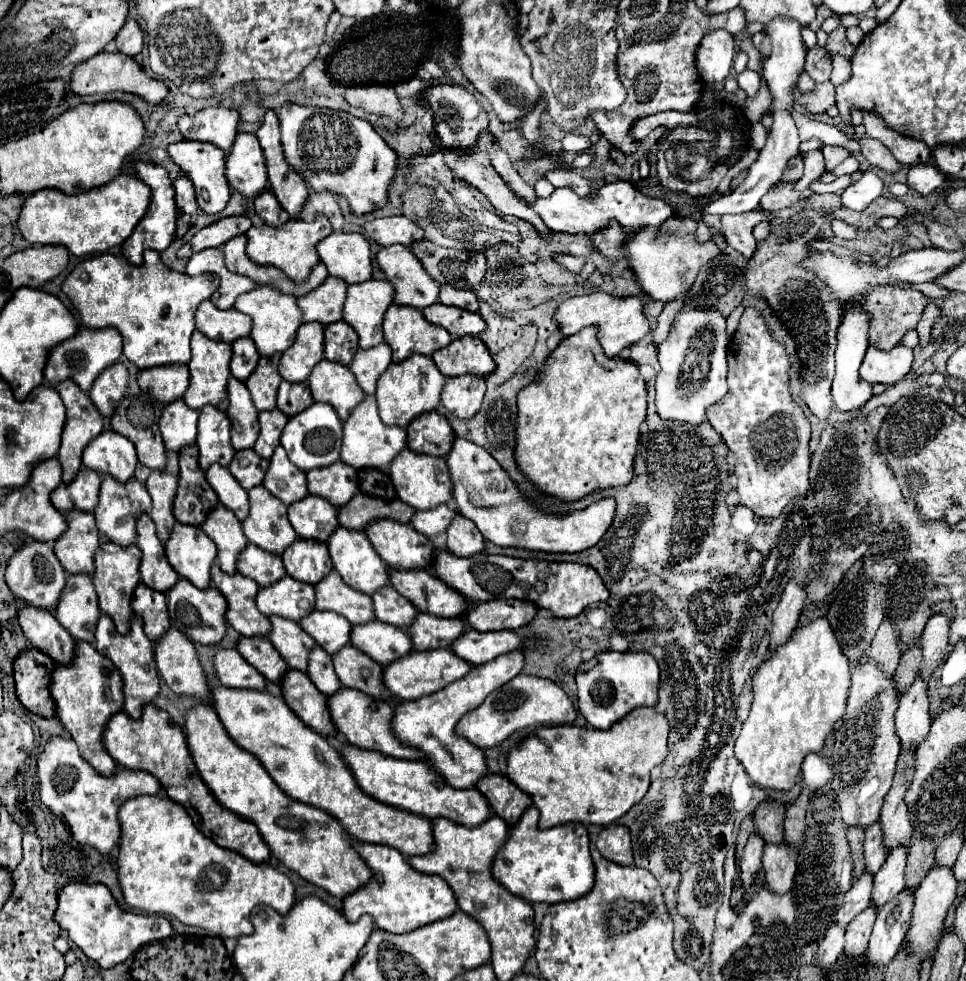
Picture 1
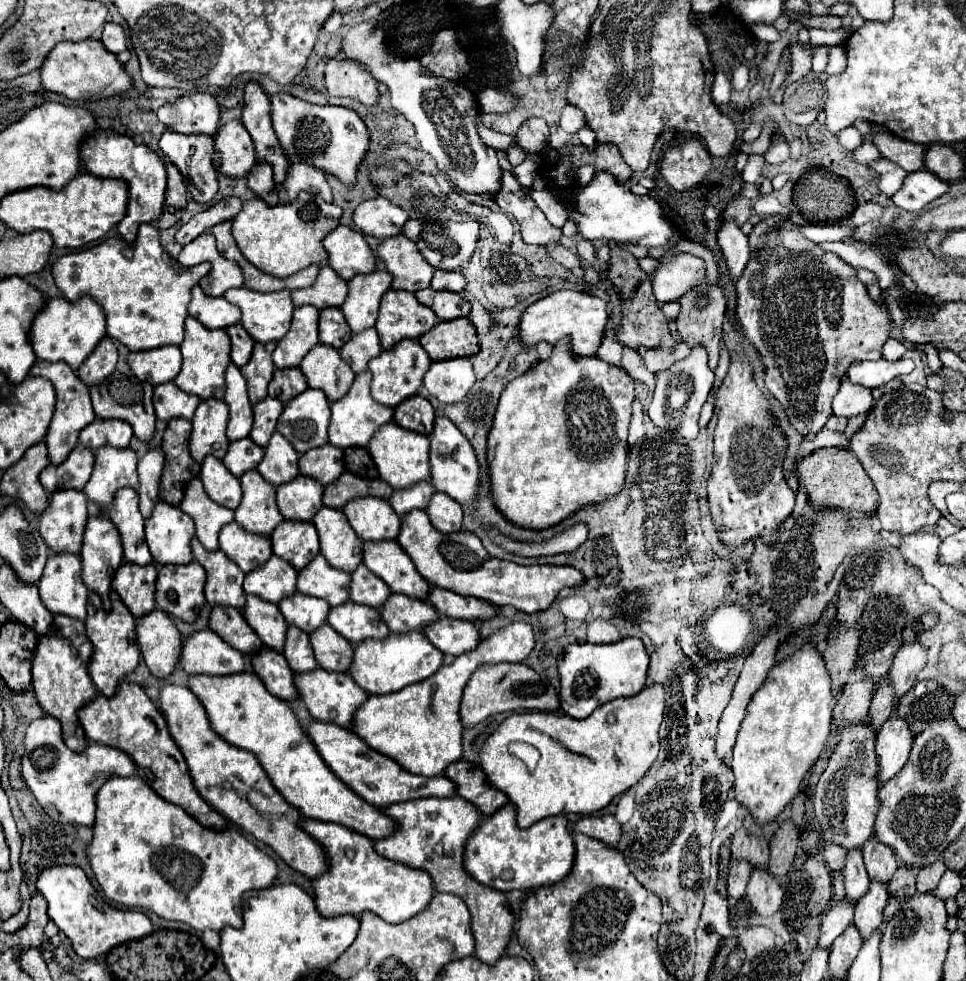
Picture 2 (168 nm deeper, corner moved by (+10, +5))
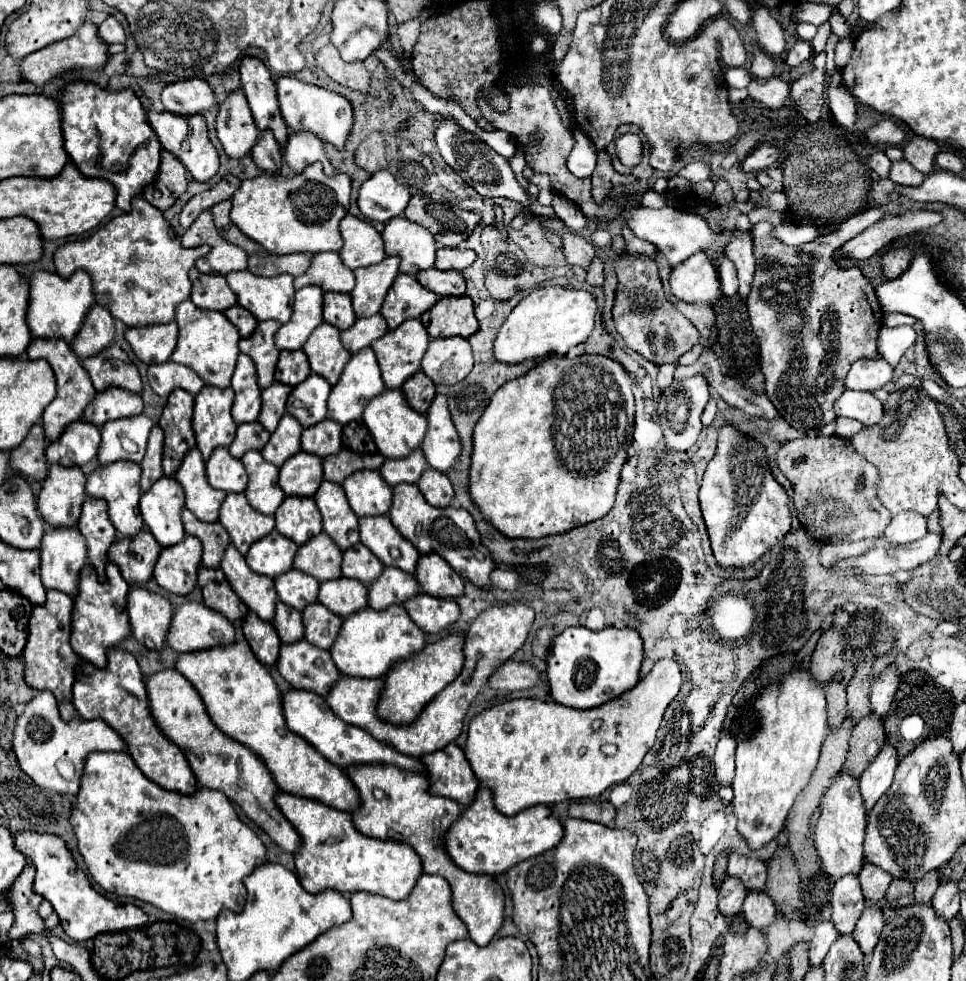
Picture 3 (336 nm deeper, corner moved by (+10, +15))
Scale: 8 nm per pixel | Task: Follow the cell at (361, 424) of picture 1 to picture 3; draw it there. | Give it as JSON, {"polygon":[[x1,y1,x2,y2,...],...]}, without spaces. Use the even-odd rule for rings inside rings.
{"polygon":[[370,347,362,349,358,355,352,355,352,359,348,361,346,369,340,375,340,381,332,387,332,393,328,397,328,417,332,421,338,421,340,425,348,425,352,421,360,421,364,407,378,397,380,393,384,393,384,381,380,377,380,369,376,363,376,355]]}

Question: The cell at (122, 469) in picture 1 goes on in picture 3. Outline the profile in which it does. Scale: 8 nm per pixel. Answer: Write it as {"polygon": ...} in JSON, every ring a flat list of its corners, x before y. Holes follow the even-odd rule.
{"polygon":[[110,387,104,393,98,393,94,397,94,401,86,407,82,419,96,427,102,427,108,421,136,417,140,413,142,413,142,397,140,395]]}

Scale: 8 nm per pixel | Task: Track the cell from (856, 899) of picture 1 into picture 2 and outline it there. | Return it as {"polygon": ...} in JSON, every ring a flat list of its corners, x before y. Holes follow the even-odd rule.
{"polygon":[[840,901,836,907,832,907,824,921,822,921,822,927,820,927,820,939,818,939,818,947,822,949,828,949,834,939,838,935,842,935,842,931,852,925,852,919,854,919,854,907,850,903,844,903]]}

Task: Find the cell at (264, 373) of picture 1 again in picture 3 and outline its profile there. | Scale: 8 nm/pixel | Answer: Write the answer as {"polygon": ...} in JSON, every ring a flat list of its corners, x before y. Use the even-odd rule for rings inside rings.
{"polygon":[[262,321,248,339,240,339,240,351,246,353,256,365,260,389,266,389,274,383,274,371,280,353,274,345,274,335,278,329,278,321]]}

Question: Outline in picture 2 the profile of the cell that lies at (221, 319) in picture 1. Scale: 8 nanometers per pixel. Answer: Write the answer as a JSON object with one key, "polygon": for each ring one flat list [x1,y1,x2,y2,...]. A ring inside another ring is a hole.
{"polygon":[[198,285,192,289,192,301,188,305,190,317,198,319,208,329,224,329,240,321,240,311,224,297,210,297]]}

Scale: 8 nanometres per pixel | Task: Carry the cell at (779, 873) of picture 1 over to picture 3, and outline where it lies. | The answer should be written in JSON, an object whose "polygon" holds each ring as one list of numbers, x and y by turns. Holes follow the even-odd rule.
{"polygon":[[748,891,746,899,744,899,744,909,742,911,744,911,746,921,752,927,762,929,762,931,774,921,774,917,778,913,774,901,764,891]]}

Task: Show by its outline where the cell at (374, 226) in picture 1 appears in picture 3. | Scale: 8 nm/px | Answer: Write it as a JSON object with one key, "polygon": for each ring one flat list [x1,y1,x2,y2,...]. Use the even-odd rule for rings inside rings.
{"polygon":[[388,171,374,173,358,193,358,209,368,221,390,221,404,213,410,193]]}

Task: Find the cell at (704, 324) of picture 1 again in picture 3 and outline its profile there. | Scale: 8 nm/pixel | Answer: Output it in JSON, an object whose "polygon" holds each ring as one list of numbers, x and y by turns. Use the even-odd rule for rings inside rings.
{"polygon":[[700,373,694,377,688,377,688,379,674,379,674,385,670,389,662,391,662,397,658,403,658,413,660,413,660,427,662,427,664,439,666,439,666,449,686,451,698,441,698,435,702,431,700,415,702,415,708,399,710,399,708,381]]}

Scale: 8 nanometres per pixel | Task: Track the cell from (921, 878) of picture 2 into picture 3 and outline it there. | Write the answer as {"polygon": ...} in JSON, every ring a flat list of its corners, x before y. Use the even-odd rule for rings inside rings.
{"polygon":[[938,869,928,871,926,877,922,877,914,883,914,899,918,903,930,903,930,899,934,897,934,893,938,889,938,883,940,883,940,871]]}

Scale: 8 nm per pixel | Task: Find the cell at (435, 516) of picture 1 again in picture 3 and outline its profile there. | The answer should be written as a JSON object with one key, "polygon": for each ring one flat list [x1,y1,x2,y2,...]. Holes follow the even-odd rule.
{"polygon":[[418,449,418,453,412,453,410,457,406,457,406,461,384,461,384,465,380,469,380,475,384,477,384,481,390,487,396,487,400,483,416,485,426,469,428,469,426,457]]}

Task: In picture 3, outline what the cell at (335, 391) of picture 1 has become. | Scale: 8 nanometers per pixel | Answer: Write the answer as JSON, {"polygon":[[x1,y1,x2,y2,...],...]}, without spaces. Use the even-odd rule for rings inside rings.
{"polygon":[[322,323,306,341,302,351,314,373,322,375,330,385,336,385,340,373,350,361,350,353,340,343,340,331,334,325]]}

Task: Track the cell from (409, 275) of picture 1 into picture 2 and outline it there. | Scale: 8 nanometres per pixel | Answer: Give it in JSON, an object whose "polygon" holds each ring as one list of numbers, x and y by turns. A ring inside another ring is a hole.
{"polygon":[[402,233,384,239,378,245,378,257,384,261,386,271,392,273,392,289,404,289,416,293,430,287,434,267,422,259,416,243,406,239]]}

